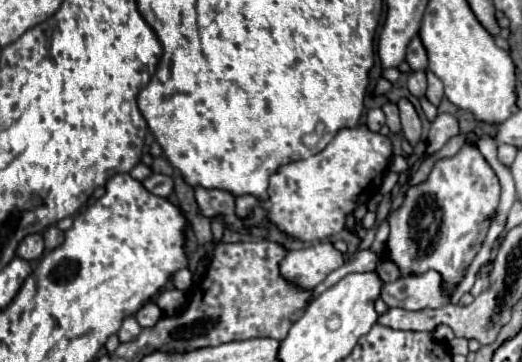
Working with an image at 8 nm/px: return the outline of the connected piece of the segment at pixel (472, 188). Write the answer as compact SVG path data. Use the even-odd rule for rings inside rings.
M464 142L464 146L458 150L458 154L454 154L452 158L438 160L424 182L410 186L400 208L396 208L390 214L390 218L388 218L390 236L386 242L384 258L398 266L400 278L436 270L442 276L444 284L448 284L448 288L452 288L452 292L448 292L448 296L452 296L454 290L458 288L458 284L464 280L470 262L474 260L474 256L478 254L478 250L486 238L488 226L498 208L498 200L500 200L500 182L498 182L494 170L490 168L490 164L484 160L480 150L472 142Z

